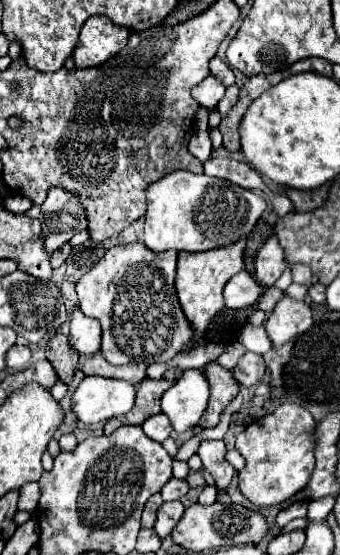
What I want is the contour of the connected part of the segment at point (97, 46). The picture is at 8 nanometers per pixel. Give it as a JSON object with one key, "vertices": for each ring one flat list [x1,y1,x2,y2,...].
{"vertices":[[90,17,82,27,80,43,74,49,76,67,86,69,104,63,126,47,128,37,130,29,120,29,120,25,112,25,108,17]]}

